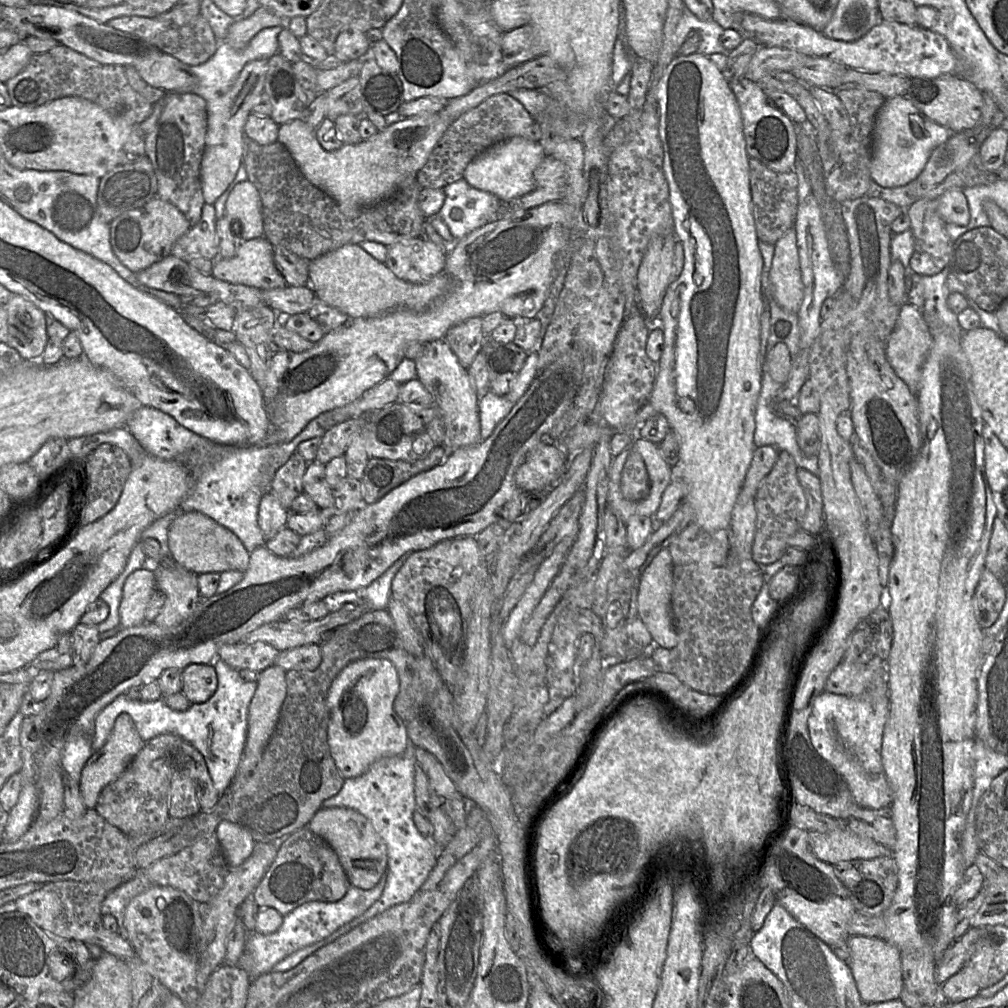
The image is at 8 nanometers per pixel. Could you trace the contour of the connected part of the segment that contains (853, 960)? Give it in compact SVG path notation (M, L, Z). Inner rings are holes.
M854 935L847 940L849 957L846 964L852 972L861 998L865 1002L899 999L903 988L900 949L880 938Z

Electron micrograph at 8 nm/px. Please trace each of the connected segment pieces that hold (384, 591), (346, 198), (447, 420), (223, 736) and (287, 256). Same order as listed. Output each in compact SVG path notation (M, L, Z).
M408 554L397 559L381 576L359 591L362 598L367 602L371 610L388 609L389 600L392 596L392 582L404 564Z
M450 99L450 102L436 113L405 118L382 131L377 131L366 140L343 145L333 151L323 149L316 138L316 130L302 118L280 125L277 141L289 150L310 183L332 197L343 214L355 217L362 209L392 197L402 187L415 180L416 173L425 164L446 131L451 118L446 118L445 111L453 100Z
M444 339L426 343L424 352L416 358L417 378L433 397L433 404L440 411L445 426L444 446L451 451L477 444L480 437L479 399L467 369L458 361Z
M218 657L211 662L217 673L218 686L215 694L204 703L192 703L186 711L171 709L162 696L159 700L143 702L119 695L108 704L95 719L95 734L91 741L86 737L70 737L62 751L62 770L78 782L81 772L94 751L106 743L115 723L121 714L129 715L135 728L145 742L164 734L176 734L191 743L204 757L214 786L222 795L231 785L240 763L247 736L248 711L251 699L256 691L257 682L242 680L239 671L235 670Z
M274 246L274 262L288 286L309 284L309 261L290 252L284 247Z

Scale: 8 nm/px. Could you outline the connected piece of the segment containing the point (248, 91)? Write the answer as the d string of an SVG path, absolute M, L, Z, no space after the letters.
M266 59L249 62L227 92L206 101L207 132L200 165L201 186L206 204L214 205L239 170L243 161L244 126L258 97L263 93L267 68L268 60Z

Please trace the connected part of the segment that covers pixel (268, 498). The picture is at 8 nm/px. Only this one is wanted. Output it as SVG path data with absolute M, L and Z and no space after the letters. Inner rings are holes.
M271 489L262 496L258 521L265 543L286 526L289 513Z

